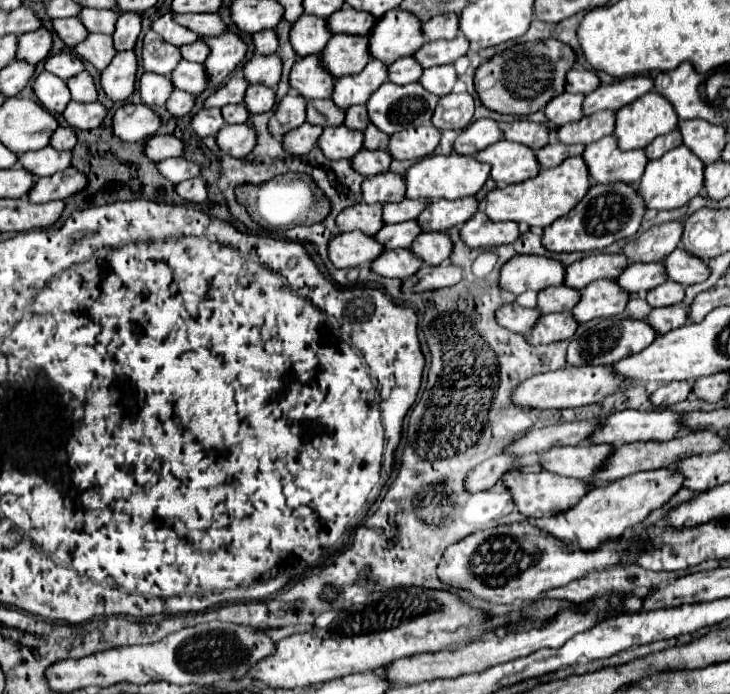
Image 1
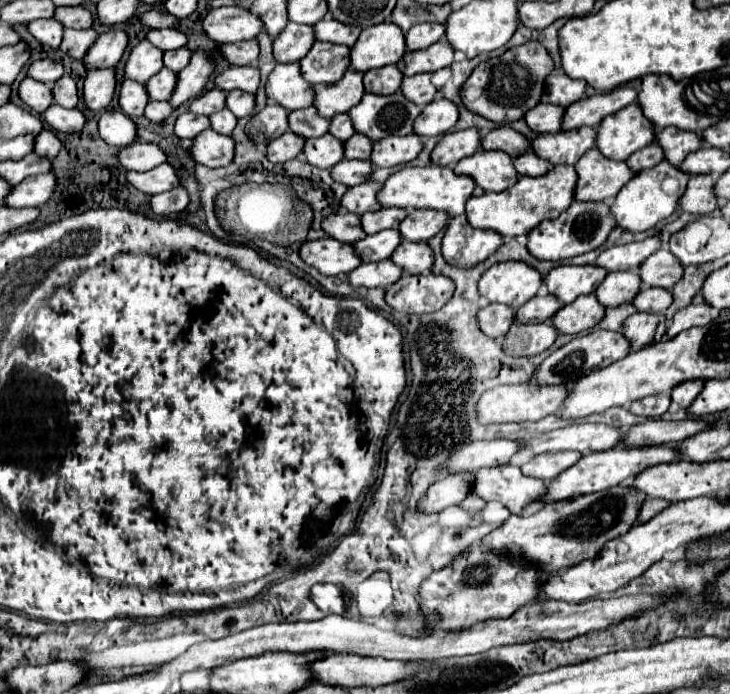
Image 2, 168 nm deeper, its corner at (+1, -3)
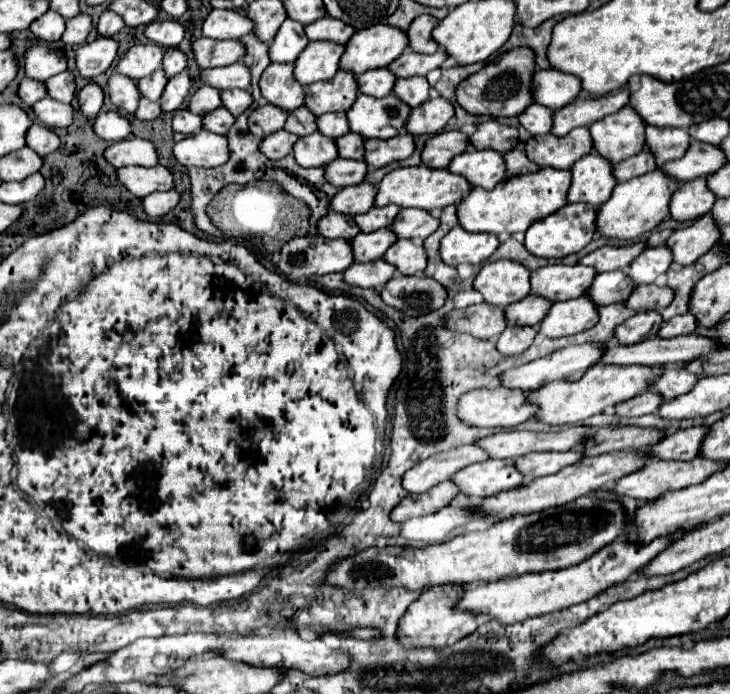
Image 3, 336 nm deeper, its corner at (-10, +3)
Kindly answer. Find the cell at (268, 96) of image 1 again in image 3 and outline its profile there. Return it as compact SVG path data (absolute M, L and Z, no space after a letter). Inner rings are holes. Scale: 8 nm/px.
M224 90L222 104L234 114L240 116L252 106L252 94L248 90Z

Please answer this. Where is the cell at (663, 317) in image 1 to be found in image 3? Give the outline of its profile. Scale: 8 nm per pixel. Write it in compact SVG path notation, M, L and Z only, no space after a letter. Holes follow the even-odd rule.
M656 310L638 312L636 316L632 316L626 322L622 322L616 328L614 336L618 338L620 344L636 344L636 342L642 342L644 338L652 336L662 322L664 320L662 320L660 312L656 312Z

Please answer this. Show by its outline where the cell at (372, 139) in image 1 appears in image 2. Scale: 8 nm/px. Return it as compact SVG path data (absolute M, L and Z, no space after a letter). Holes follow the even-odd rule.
M353 134L345 144L345 158L347 160L369 160L369 150L371 150L371 140L365 140L365 136Z

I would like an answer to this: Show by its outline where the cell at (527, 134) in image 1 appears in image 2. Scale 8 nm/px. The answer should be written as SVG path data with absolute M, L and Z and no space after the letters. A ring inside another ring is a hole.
M499 126L491 130L483 140L481 140L483 150L501 150L507 152L511 158L525 154L527 150L527 138L519 132L515 132L511 126Z

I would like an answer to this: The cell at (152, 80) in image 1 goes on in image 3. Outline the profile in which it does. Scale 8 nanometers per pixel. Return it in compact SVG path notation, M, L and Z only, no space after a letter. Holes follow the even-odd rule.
M112 74L112 78L108 80L108 96L112 104L126 114L134 114L140 102L140 90L136 86L136 80L124 78L122 74Z

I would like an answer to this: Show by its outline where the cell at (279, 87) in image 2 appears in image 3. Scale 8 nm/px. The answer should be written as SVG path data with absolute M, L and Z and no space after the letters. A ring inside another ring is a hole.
M292 62L270 64L260 78L260 90L268 102L272 102L274 106L280 106L288 112L292 112L294 108L304 104L306 88L304 88L304 84L296 82Z

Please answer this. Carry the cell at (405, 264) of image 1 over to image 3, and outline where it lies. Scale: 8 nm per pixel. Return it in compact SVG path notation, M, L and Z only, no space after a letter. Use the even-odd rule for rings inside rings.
M384 258L368 264L352 264L344 270L344 280L350 286L360 288L382 288L388 280L392 280L396 274L396 266L384 262Z

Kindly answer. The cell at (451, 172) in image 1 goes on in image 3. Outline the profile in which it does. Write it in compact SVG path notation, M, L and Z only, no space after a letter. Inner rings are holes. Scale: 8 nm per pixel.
M414 166L414 168L396 168L388 172L376 194L376 206L388 206L398 204L400 208L422 208L422 210L434 210L434 208L446 208L450 204L458 206L464 196L472 190L470 182L464 176L456 176L450 170L432 170L428 166Z

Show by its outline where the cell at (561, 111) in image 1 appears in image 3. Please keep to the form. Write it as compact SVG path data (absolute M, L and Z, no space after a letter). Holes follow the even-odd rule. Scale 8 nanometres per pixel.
M532 104L528 106L518 118L520 118L520 124L534 136L538 134L548 134L552 132L552 110L548 110L546 106L540 106L540 104Z

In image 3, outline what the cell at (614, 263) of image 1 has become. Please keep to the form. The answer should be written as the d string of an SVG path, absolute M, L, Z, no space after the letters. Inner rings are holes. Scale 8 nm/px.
M584 264L544 266L532 272L532 292L552 302L580 298L592 286L592 278L596 278L596 270Z

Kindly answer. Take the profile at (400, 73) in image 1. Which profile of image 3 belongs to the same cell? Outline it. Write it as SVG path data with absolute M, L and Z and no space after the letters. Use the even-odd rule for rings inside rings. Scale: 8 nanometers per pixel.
M380 68L380 70L368 70L358 76L358 86L362 94L384 98L392 92L392 86L396 84L396 76L392 76L392 70Z

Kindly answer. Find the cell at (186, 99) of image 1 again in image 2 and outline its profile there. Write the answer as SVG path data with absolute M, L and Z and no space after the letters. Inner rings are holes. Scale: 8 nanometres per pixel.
M149 102L145 106L143 116L151 122L163 122L171 112L173 112L173 108L169 108L169 102Z

